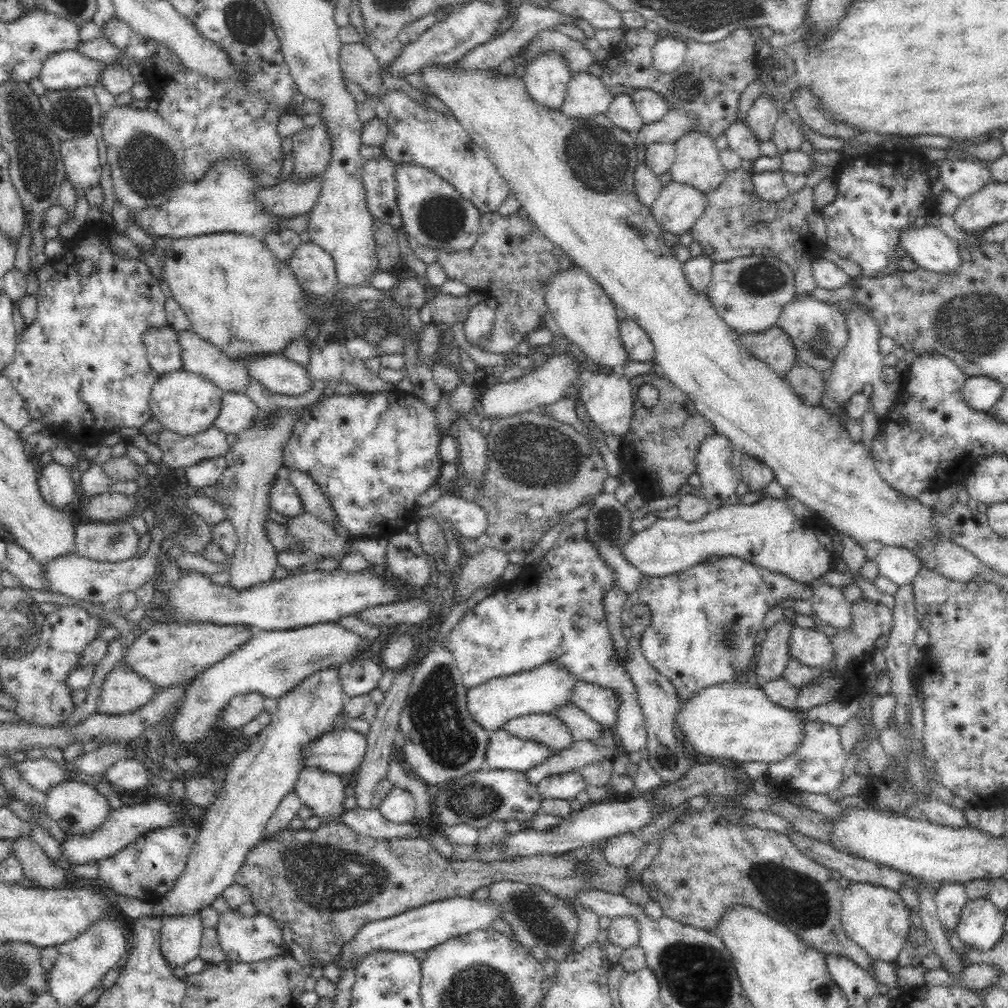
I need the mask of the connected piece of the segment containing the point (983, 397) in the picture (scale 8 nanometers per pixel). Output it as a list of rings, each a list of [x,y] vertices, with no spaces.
[[[970,376],[962,386],[961,395],[970,408],[988,412],[1003,393],[1003,387],[995,379],[986,376]]]

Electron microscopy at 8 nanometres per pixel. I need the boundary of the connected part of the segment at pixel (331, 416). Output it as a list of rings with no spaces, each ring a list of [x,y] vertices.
[[[392,388],[390,391],[378,391],[376,393],[360,393],[349,395],[323,395],[312,405],[306,405],[300,411],[299,418],[294,424],[292,436],[284,446],[283,464],[294,470],[309,474],[320,486],[328,501],[332,503],[336,511],[336,524],[332,526],[334,533],[342,535],[345,539],[354,538],[389,538],[392,535],[406,531],[407,526],[415,521],[413,511],[416,507],[416,498],[422,494],[440,475],[443,461],[439,453],[440,439],[442,438],[438,423],[436,423],[435,408],[428,407],[423,400],[418,398],[413,392],[402,391]]]

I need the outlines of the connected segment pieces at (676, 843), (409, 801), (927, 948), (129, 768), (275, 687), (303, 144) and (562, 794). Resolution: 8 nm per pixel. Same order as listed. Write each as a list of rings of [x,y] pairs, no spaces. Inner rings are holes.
[[[705,807],[698,812],[690,810],[688,816],[682,816],[682,837],[663,832],[660,850],[652,864],[642,872],[640,882],[649,898],[661,903],[663,915],[680,924],[714,931],[728,910],[738,904],[749,906],[786,925],[812,948],[817,948],[825,955],[848,957],[875,978],[871,967],[873,959],[844,932],[841,923],[843,889],[838,881],[830,877],[830,869],[800,852],[788,835],[749,824],[732,824],[716,811],[706,810]]]
[[[394,783],[379,806],[379,811],[384,818],[394,823],[414,823],[416,803],[412,793]]]
[[[910,909],[910,916],[912,932],[907,940],[913,943],[905,944],[895,963],[902,966],[916,965],[925,969],[942,968],[943,960],[940,960],[933,951],[933,946],[925,935],[918,911]]]
[[[120,759],[114,762],[106,772],[102,772],[101,778],[105,778],[112,786],[121,792],[131,794],[142,786],[147,786],[148,782],[154,780],[156,772],[146,766],[142,760]]]
[[[338,621],[289,630],[256,630],[252,637],[247,644],[212,664],[186,686],[185,697],[177,706],[172,726],[173,744],[177,743],[179,748],[191,753],[192,747],[219,728],[220,714],[231,698],[248,692],[280,698],[318,670],[339,669],[349,661],[366,658],[375,642],[346,630]]]
[[[318,121],[312,128],[304,127],[291,136],[294,148],[294,179],[306,181],[324,173],[332,158],[332,141],[322,122]]]
[[[570,771],[544,777],[538,784],[538,793],[542,798],[576,799],[587,784],[580,771]]]

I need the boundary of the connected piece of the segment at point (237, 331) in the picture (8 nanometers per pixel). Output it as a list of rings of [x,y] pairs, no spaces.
[[[222,232],[196,237],[187,237],[174,240],[171,246],[165,249],[163,277],[167,280],[168,286],[172,292],[172,296],[176,299],[178,306],[182,307],[186,313],[187,319],[191,324],[191,328],[196,334],[200,335],[204,340],[212,343],[218,350],[222,351],[224,356],[240,363],[240,360],[248,360],[248,358],[258,358],[258,356],[268,356],[268,354],[282,354],[284,348],[294,340],[294,338],[306,338],[306,332],[312,324],[310,321],[310,313],[308,313],[308,305],[304,306],[304,300],[307,298],[305,290],[300,288],[300,283],[296,281],[292,269],[288,266],[287,261],[280,260],[272,253],[257,237],[248,234],[240,234],[238,232]]]

